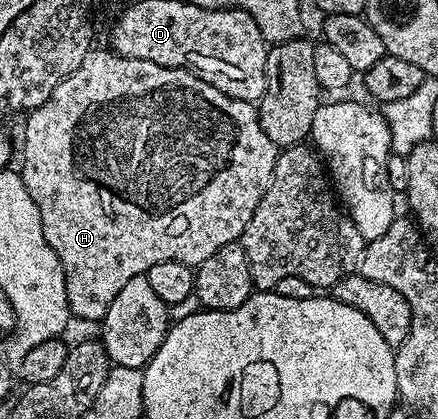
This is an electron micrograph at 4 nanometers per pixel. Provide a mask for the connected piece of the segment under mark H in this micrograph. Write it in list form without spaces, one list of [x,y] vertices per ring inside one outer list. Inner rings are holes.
[[[93,48],[89,50],[86,60],[82,60],[82,64],[78,64],[78,68],[74,68],[74,72],[70,72],[70,76],[66,76],[62,80],[62,84],[58,84],[58,88],[54,88],[54,92],[50,92],[50,96],[45,102],[31,111],[27,115],[28,118],[24,122],[24,170],[22,169],[22,177],[26,188],[30,192],[30,196],[34,200],[34,204],[38,208],[38,216],[42,220],[42,232],[46,236],[46,244],[50,244],[50,248],[54,248],[54,252],[58,256],[58,260],[62,264],[62,272],[66,280],[66,296],[68,297],[68,308],[73,315],[76,314],[80,318],[85,318],[93,324],[99,323],[106,316],[106,308],[110,308],[110,304],[114,300],[114,296],[118,296],[118,292],[122,292],[122,288],[132,278],[139,278],[147,275],[150,268],[154,268],[154,264],[162,264],[162,260],[178,260],[182,264],[190,267],[197,267],[206,260],[206,256],[214,256],[214,252],[218,252],[218,248],[222,248],[222,244],[230,244],[237,241],[243,234],[246,224],[250,224],[250,216],[254,216],[254,208],[258,208],[261,196],[266,192],[266,188],[272,183],[272,173],[274,172],[274,164],[278,147],[270,140],[270,136],[266,136],[266,132],[262,132],[262,124],[257,107],[246,100],[238,100],[226,96],[226,92],[218,92],[218,88],[214,88],[210,84],[206,84],[206,80],[202,80],[199,74],[193,74],[190,70],[179,70],[178,68],[170,68],[162,64],[154,64],[150,60],[134,60],[127,58],[121,54],[117,54],[111,48],[99,50]]]

